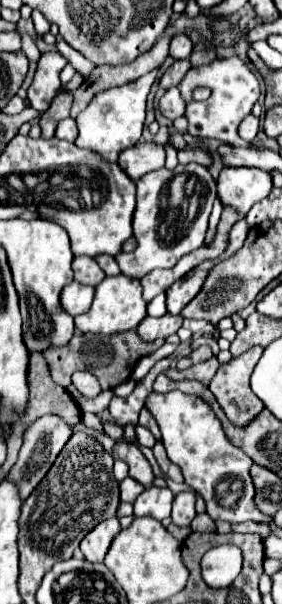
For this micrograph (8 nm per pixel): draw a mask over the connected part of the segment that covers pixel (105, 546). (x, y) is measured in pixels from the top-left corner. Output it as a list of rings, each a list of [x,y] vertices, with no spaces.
[[[113,517],[113,519],[99,523],[93,531],[89,531],[81,541],[81,551],[85,559],[91,563],[101,563],[109,551],[111,539],[119,533],[119,529],[121,529],[119,519]]]

